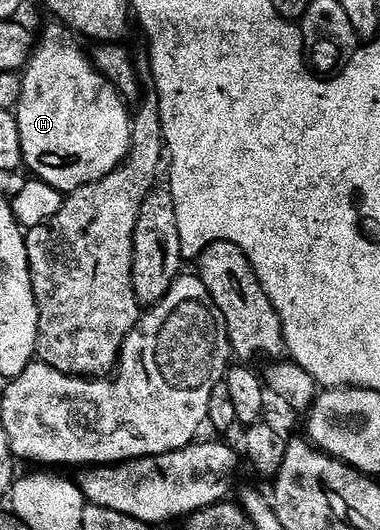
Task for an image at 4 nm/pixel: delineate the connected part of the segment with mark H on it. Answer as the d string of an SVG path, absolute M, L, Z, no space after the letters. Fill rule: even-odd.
M65 28L62 29L48 30L46 42L35 48L33 57L26 64L21 74L22 94L16 116L25 168L30 168L37 180L59 189L63 195L69 195L81 185L91 185L104 179L126 160L130 153L132 117L129 112L126 114L128 105L122 94L95 67L93 60L82 54L81 47L73 41L75 38Z

